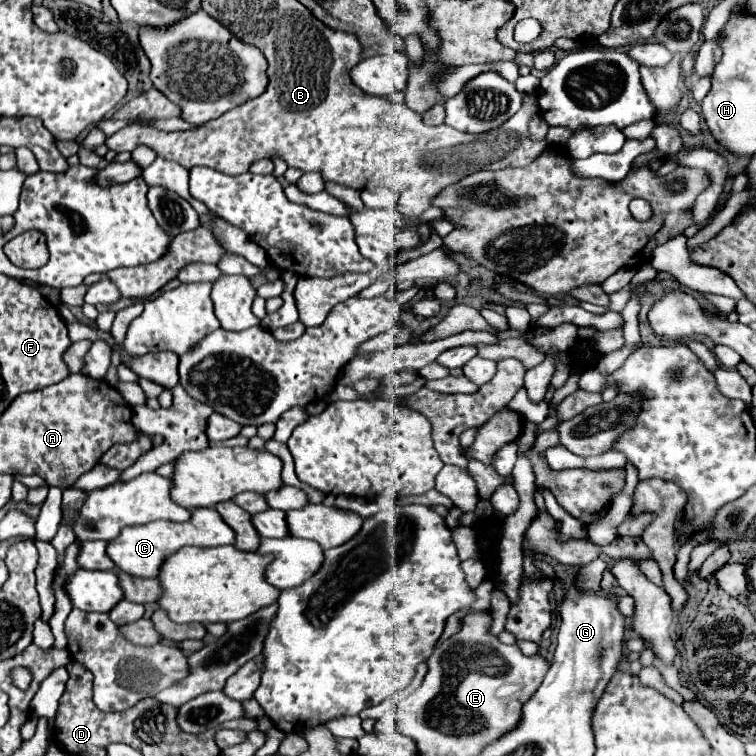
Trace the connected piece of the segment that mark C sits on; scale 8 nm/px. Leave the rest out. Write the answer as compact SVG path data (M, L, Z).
M214 507L208 509L192 509L192 519L188 523L174 523L174 521L152 521L140 527L126 527L116 539L108 543L108 555L116 563L116 567L132 577L152 577L156 579L164 559L186 545L196 547L220 547L232 545L236 539L234 529L224 523Z

